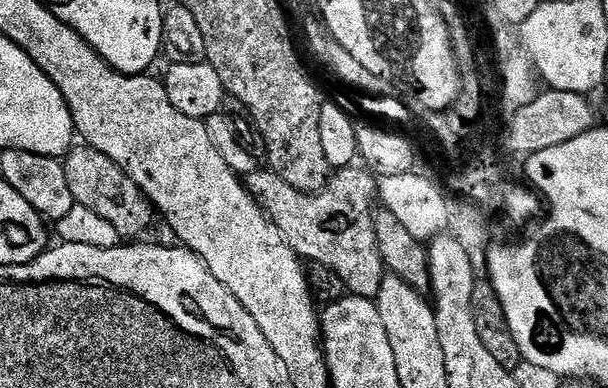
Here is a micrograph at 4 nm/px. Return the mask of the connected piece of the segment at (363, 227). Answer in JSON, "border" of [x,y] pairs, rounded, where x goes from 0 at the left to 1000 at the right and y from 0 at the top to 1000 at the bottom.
{"border":[[[424,433],[401,461],[403,487],[423,518],[424,531],[436,544],[442,570],[454,577],[462,606],[479,629],[488,662],[503,678],[523,675],[544,691],[564,722],[569,750],[589,768],[618,771],[623,742],[635,711],[633,683],[623,660],[623,639],[617,619],[617,513],[622,508],[620,474],[615,451],[605,436],[561,433],[543,456],[539,479],[520,500],[500,500],[497,490],[479,485],[472,464],[441,433]]]}

